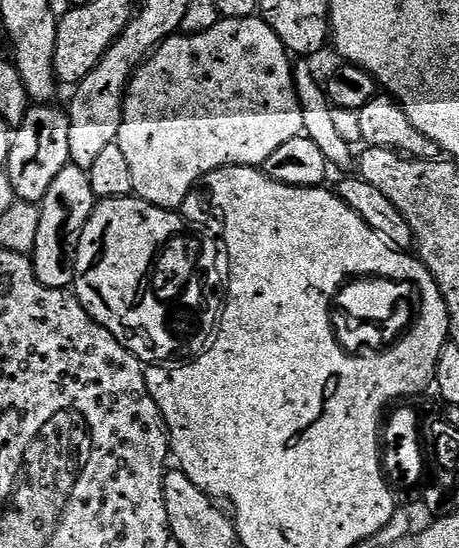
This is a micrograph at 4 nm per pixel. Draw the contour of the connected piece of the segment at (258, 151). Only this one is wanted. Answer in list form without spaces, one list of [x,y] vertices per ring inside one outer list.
[[[222,17],[222,19],[220,19],[215,25],[211,25],[211,29],[207,29],[206,31],[200,31],[199,33],[195,33],[194,35],[176,33],[169,36],[168,39],[163,40],[160,44],[154,47],[148,58],[145,59],[145,61],[141,63],[141,65],[137,67],[136,71],[132,74],[132,78],[130,79],[128,87],[125,90],[122,123],[119,125],[119,131],[116,140],[116,143],[119,145],[119,147],[123,149],[123,153],[126,154],[127,161],[131,164],[133,189],[136,198],[142,199],[143,201],[147,201],[148,203],[150,203],[151,205],[155,205],[156,207],[168,207],[170,209],[184,208],[185,199],[189,195],[189,191],[207,173],[211,173],[212,171],[214,171],[215,169],[219,169],[220,167],[260,168],[267,161],[267,157],[271,157],[271,153],[275,153],[275,149],[279,149],[279,145],[283,145],[287,141],[291,141],[297,135],[302,134],[302,132],[304,132],[305,129],[305,126],[303,125],[303,109],[299,105],[299,97],[297,96],[297,90],[295,89],[295,81],[293,80],[294,64],[292,62],[289,63],[289,59],[291,60],[291,55],[290,52],[285,50],[285,43],[283,41],[279,41],[279,37],[277,36],[277,34],[273,32],[273,30],[265,24],[264,19],[260,17],[250,17],[247,19],[226,19]]]

